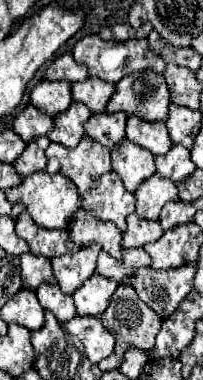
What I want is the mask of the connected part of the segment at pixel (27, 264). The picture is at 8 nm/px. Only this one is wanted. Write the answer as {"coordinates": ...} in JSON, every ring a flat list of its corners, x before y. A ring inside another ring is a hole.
{"coordinates":[[26,252,24,256,20,256,20,266,22,266,22,284,24,288,36,290,40,284,50,282,56,284,56,278,52,274,52,266,50,260,44,256,32,256,32,252]]}

